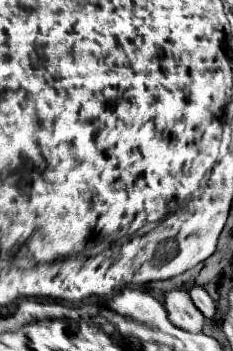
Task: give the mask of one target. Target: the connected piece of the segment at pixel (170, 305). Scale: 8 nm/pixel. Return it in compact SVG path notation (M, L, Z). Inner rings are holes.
M173 290L165 296L165 308L169 312L169 320L189 332L201 332L205 316L195 308L189 300L187 290Z

